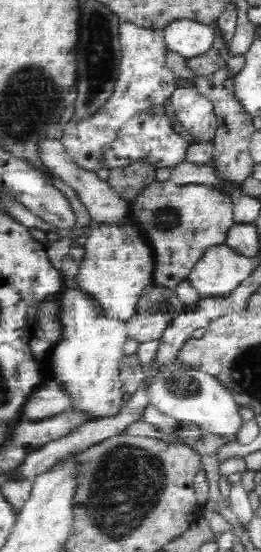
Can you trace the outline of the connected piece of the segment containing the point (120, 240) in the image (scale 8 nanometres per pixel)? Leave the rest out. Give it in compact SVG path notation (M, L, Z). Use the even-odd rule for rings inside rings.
M130 220L120 227L96 225L88 233L86 250L73 287L89 299L104 319L128 323L142 313L144 287L153 284L154 259L139 231Z

